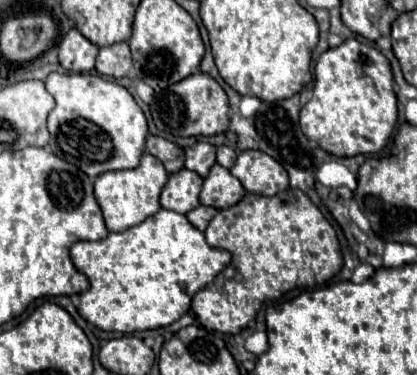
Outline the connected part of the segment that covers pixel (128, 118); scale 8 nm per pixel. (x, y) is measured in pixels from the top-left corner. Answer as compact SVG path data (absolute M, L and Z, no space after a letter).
M50 73L46 89L56 99L56 107L48 115L48 131L52 135L48 149L52 153L80 167L90 177L140 165L148 137L148 121L122 85L90 73Z

